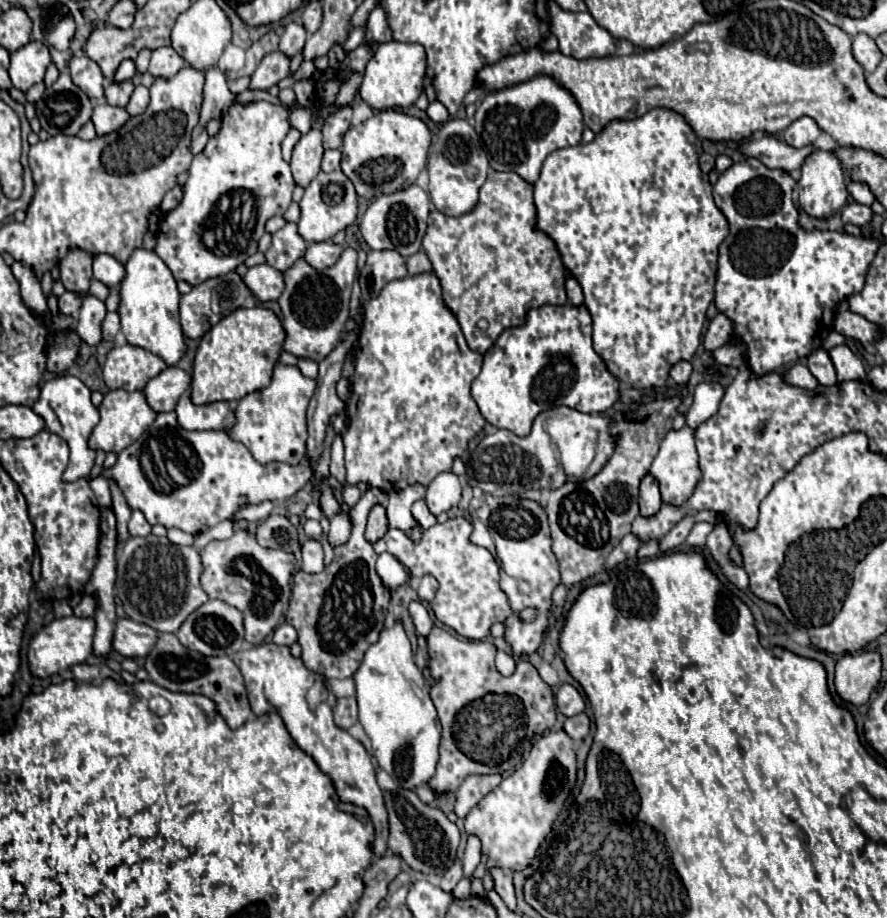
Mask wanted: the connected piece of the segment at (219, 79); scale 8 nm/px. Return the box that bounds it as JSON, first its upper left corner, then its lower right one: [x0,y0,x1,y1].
[201,66,235,124]

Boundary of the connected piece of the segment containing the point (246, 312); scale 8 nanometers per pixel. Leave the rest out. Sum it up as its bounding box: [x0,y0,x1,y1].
[191,306,285,404]

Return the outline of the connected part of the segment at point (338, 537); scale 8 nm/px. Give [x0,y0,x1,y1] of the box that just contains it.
[329,514,353,548]

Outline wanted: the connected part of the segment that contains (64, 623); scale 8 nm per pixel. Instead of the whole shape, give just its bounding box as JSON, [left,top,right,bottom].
[27,616,95,678]

